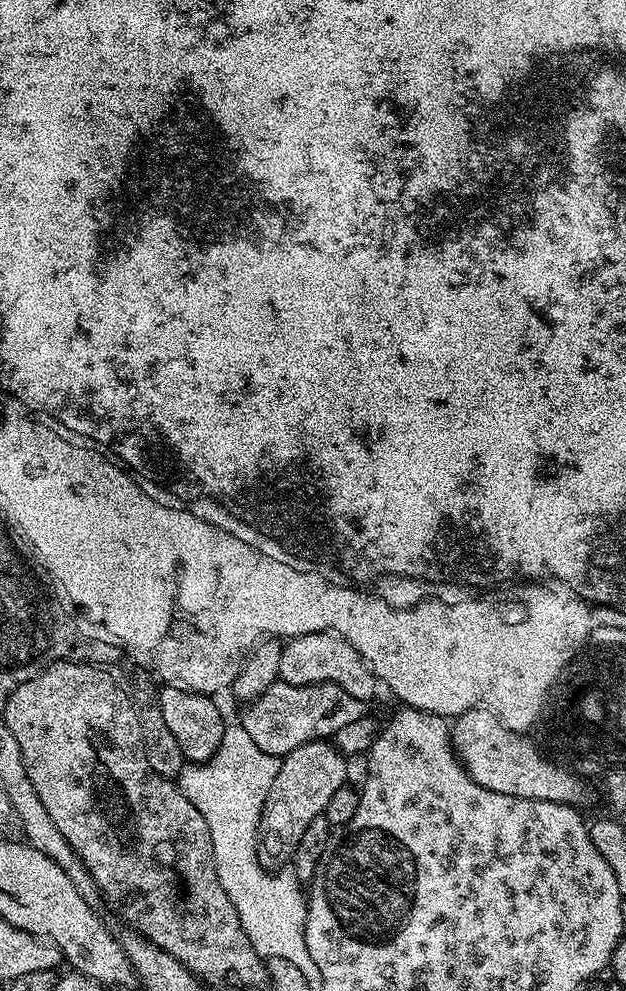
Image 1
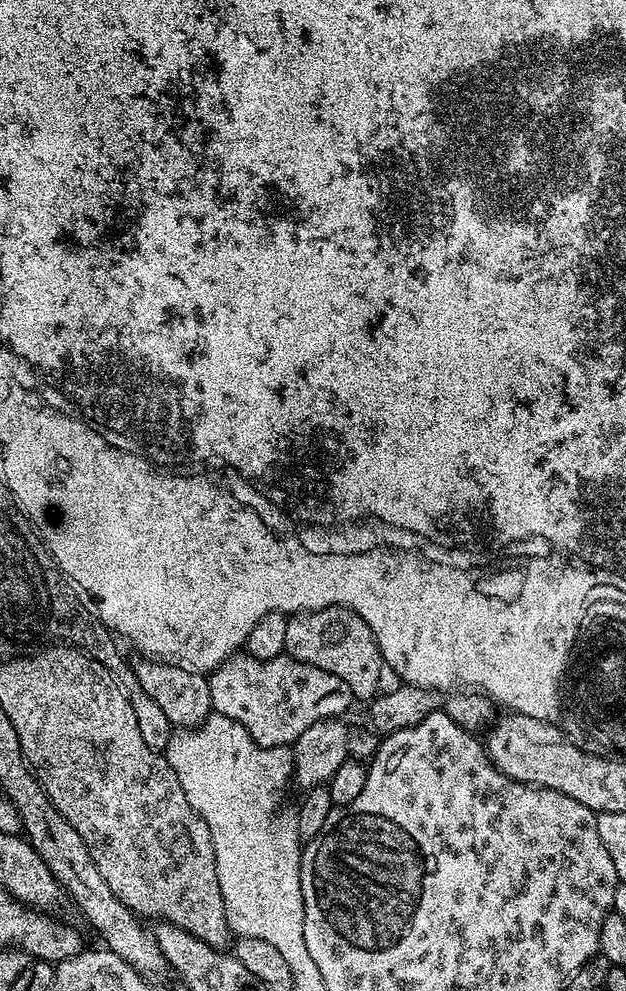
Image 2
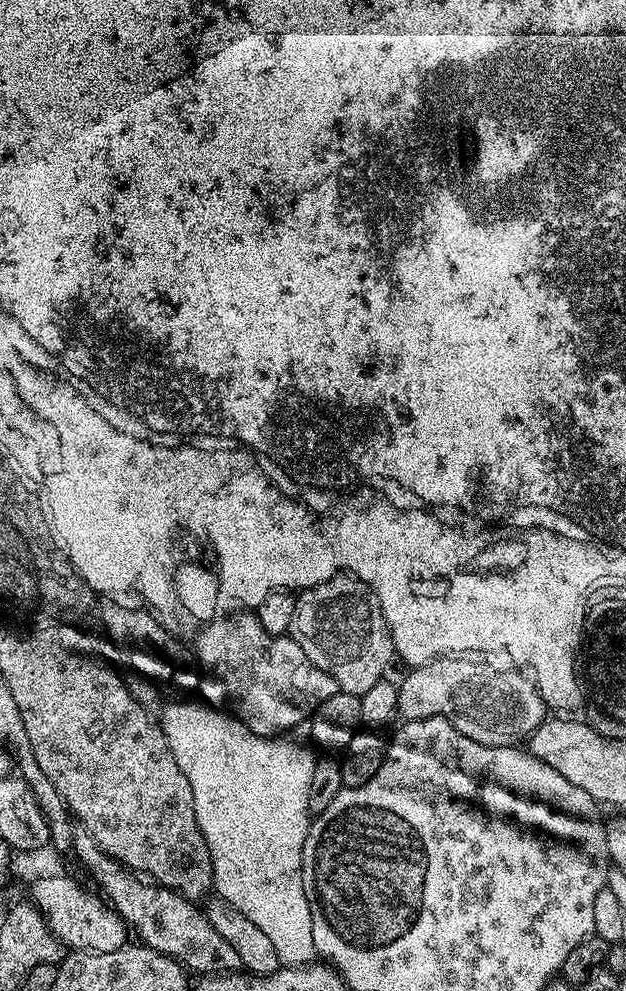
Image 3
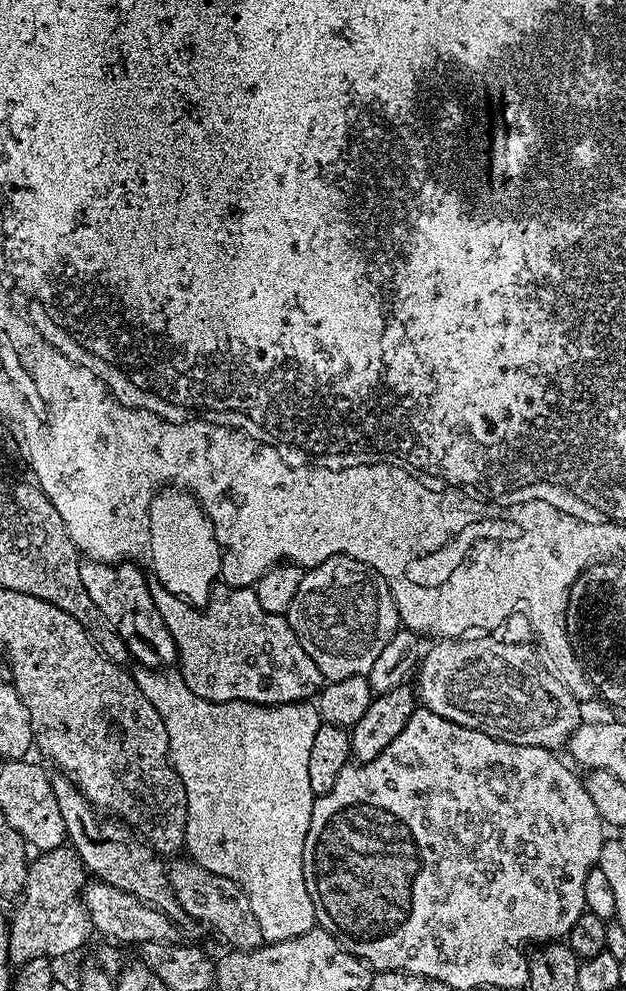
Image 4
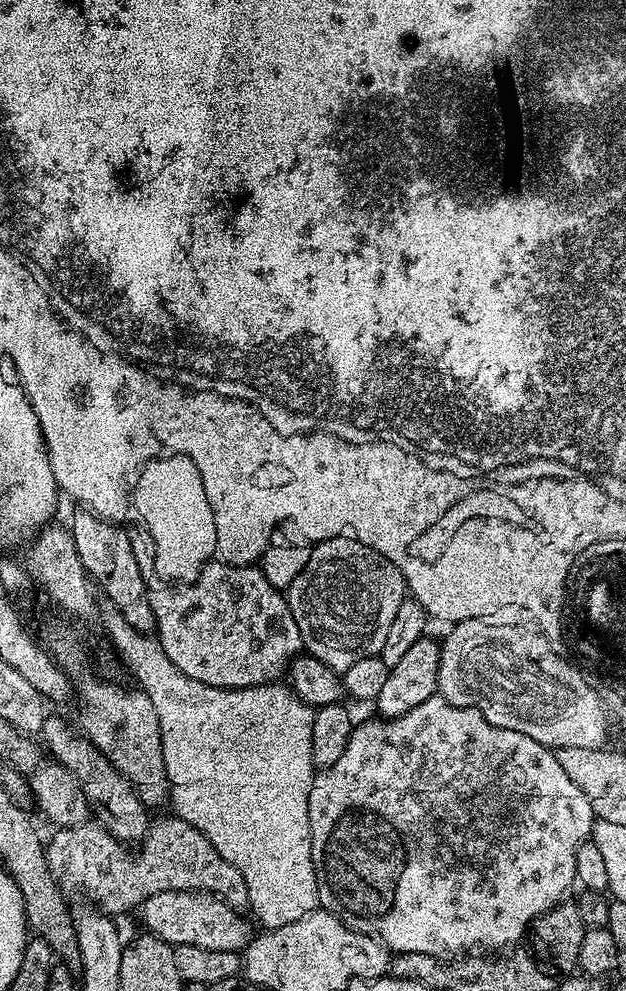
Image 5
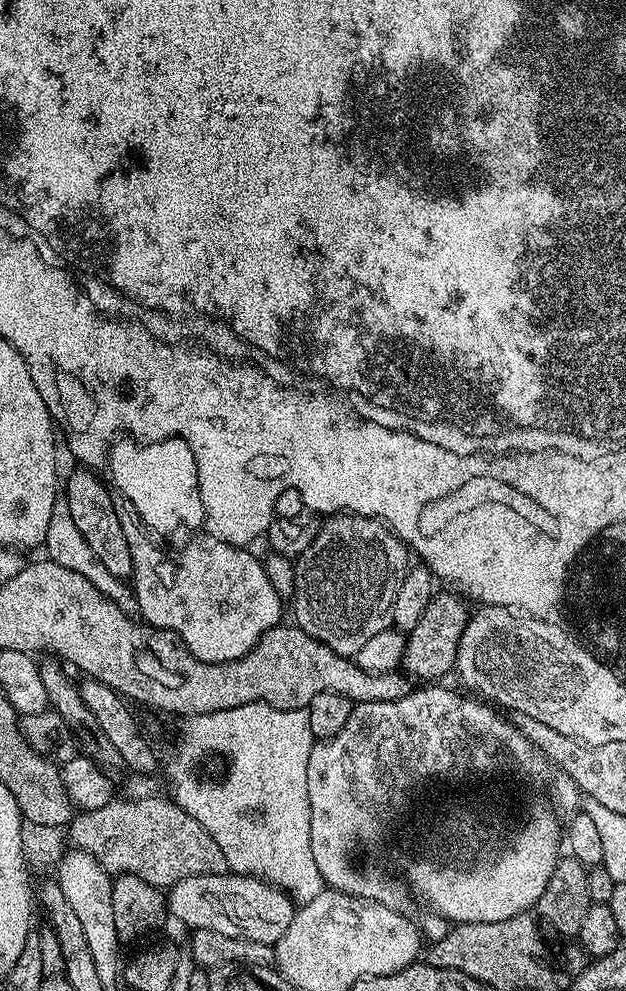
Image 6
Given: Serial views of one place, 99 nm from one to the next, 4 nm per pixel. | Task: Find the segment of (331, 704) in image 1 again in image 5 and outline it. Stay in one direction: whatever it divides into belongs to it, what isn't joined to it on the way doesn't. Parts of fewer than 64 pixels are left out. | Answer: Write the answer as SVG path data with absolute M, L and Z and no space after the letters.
M213 558L200 571L198 578L191 586L160 587L164 588L158 589L157 592L155 589L148 593L152 613L156 619L155 635L160 641L162 650L166 650L166 658L170 658L170 662L174 662L174 666L178 666L178 670L182 670L182 674L186 674L186 678L190 678L194 684L205 684L211 688L253 688L259 684L271 684L279 681L287 673L292 661L301 655L302 641L298 630L298 622L294 622L294 614L288 605L288 597L281 589L270 586L270 582L266 582L266 578L259 567L225 564L223 560Z

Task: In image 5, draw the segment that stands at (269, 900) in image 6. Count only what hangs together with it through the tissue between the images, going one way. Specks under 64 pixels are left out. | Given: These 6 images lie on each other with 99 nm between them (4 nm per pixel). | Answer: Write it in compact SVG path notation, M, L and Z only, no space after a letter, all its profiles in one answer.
M168 892L154 894L153 897L146 898L143 904L139 905L140 920L145 924L147 931L153 936L162 938L170 945L185 944L186 946L202 946L210 950L219 952L235 952L248 947L254 937L254 930L243 920L241 913L221 900L219 896L211 892Z

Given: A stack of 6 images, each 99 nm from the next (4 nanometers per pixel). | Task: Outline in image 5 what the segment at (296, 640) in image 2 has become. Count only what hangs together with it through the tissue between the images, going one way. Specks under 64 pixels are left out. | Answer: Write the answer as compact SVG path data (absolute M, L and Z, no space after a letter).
M345 534L319 541L312 548L306 570L302 570L298 578L294 578L286 595L290 610L294 614L294 622L298 622L300 639L307 655L318 658L337 674L343 674L347 668L354 666L354 662L380 655L398 608L406 599L406 585L404 575L386 557L378 555L362 541Z

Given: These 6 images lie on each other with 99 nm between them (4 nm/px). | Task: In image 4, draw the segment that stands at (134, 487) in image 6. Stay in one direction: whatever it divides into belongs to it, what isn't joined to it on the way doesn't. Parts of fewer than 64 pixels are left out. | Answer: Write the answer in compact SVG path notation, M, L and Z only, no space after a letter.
M168 488L156 493L148 511L148 552L152 554L153 572L151 575L154 580L156 575L155 583L163 591L202 609L207 606L208 597L221 579L220 547L213 532L213 524L201 510L194 495L172 491L178 490Z

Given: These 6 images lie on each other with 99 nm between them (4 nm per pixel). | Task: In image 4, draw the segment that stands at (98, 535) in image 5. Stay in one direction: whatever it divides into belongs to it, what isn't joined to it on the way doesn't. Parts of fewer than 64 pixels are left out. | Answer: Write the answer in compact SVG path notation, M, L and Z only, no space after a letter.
M85 559L81 563L80 573L82 574L82 586L86 586L86 594L90 594L90 599L94 601L94 606L98 606L102 618L116 631L118 638L122 638L122 642L128 648L129 657L133 661L136 659L137 665L168 670L177 663L178 653L174 638L170 634L170 630L166 630L166 622L162 622L162 614L158 614L158 606L154 606L153 585L150 583L146 572L146 577L144 577L143 570L136 565L136 562L104 564L100 560Z

